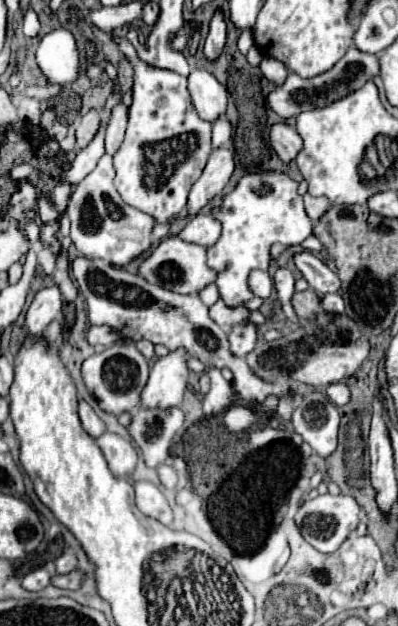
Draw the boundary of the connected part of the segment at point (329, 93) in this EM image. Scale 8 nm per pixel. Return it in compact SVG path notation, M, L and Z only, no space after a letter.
M351 45L349 51L345 53L345 57L339 63L335 63L333 69L329 69L329 71L317 75L317 77L301 79L299 75L289 73L287 79L285 79L285 83L283 85L275 85L275 89L267 95L267 105L279 117L291 119L291 117L297 117L303 111L321 109L321 107L327 107L331 103L347 97L349 93L361 89L375 75L379 75L379 57L377 55L371 55L371 53L363 53L355 45Z

